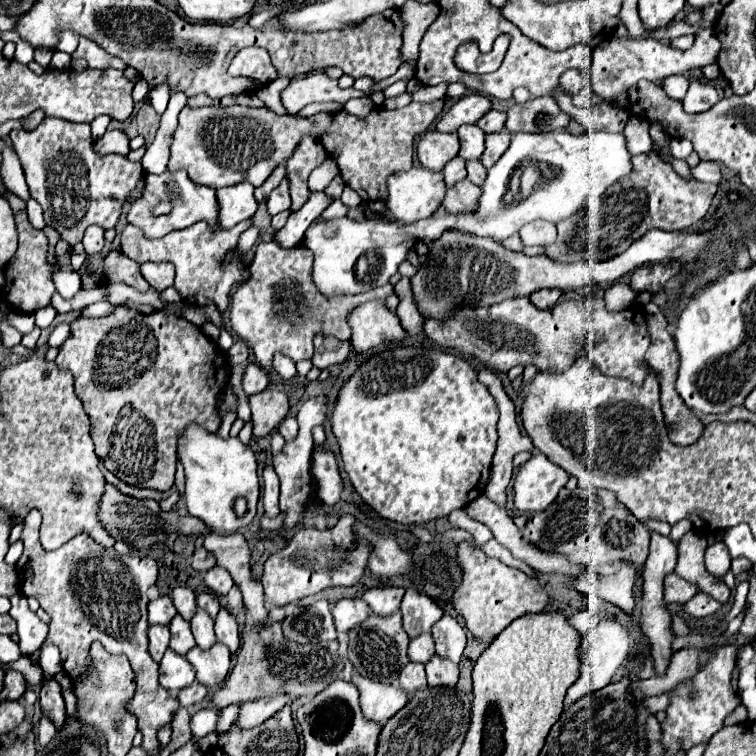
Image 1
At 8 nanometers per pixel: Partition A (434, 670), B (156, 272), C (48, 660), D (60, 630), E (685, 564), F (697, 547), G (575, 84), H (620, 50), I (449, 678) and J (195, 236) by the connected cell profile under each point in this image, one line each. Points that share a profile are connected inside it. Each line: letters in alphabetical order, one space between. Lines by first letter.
A I
B
C
D
E F
G
H
J

